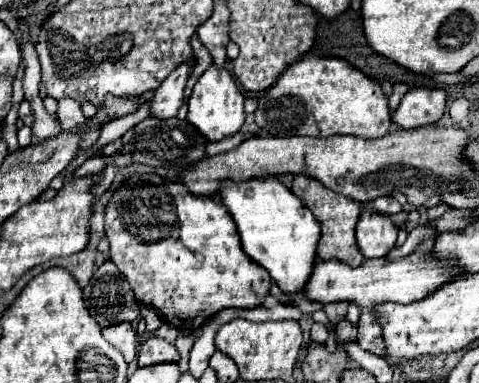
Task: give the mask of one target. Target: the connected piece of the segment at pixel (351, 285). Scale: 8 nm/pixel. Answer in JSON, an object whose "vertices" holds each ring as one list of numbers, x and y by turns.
{"vertices":[[437,235,425,239,413,253,409,253,399,261,391,261,387,265,381,265,381,259,367,259,361,267,353,269,341,261,317,261,303,295,319,303,337,303,337,301,355,303,361,309,357,345,363,347,365,351,371,351,373,355,385,357,383,331,379,321,375,321,375,305,385,301,391,301,391,303,421,301,429,293,435,293,443,283,449,283,451,279,459,277,459,271,451,271,449,263,443,263,443,259,435,259,435,255,429,255,431,243,435,243,435,239]]}

